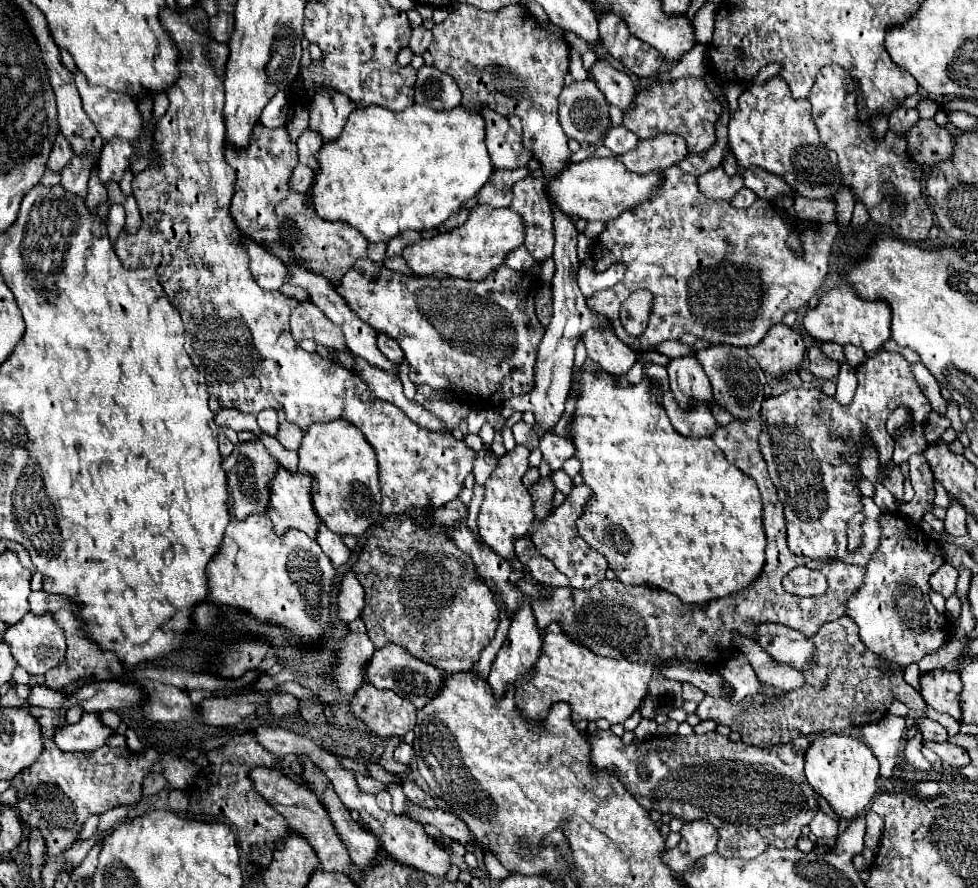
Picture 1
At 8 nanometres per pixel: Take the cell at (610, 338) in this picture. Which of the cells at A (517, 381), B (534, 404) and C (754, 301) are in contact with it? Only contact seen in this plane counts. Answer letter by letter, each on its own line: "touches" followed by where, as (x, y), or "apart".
A: apart
B: touches (596, 328)
C: touches (624, 341)

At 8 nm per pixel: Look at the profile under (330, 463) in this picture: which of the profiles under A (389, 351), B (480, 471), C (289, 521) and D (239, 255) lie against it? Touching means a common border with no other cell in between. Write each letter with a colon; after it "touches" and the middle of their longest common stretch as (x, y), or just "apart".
A: apart
B: apart
C: touches (311, 494)
D: touches (368, 444)

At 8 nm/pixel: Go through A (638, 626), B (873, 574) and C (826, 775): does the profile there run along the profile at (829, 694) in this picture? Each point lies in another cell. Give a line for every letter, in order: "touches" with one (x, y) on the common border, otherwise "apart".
A: touches (829, 622)
B: touches (866, 645)
C: touches (830, 735)

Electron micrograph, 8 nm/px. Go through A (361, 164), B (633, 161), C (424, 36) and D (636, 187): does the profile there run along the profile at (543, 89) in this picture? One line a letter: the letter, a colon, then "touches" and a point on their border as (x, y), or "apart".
A: touches (469, 109)
B: apart
C: touches (431, 40)
D: touches (557, 172)

